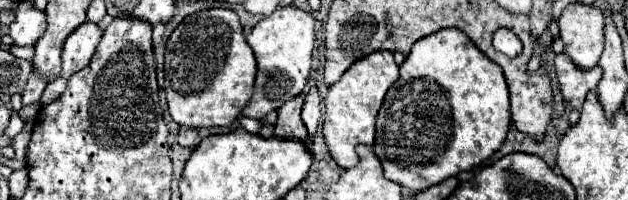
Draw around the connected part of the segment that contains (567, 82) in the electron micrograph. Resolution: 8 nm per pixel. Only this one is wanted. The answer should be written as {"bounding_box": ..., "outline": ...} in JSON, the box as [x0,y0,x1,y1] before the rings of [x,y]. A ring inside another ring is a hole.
{"bounding_box":[555,54,603,110],"outline":[[[557,54],[555,72],[557,72],[563,100],[567,104],[571,104],[575,110],[581,110],[587,92],[595,92],[599,80],[603,76],[601,66],[581,70],[567,54]]]}

